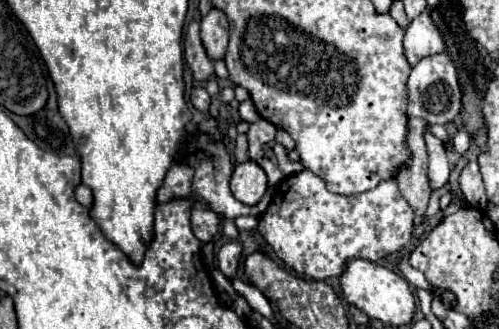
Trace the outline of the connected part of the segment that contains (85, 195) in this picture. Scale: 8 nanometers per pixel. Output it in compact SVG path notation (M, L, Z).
M78 185L76 187L76 201L84 207L92 207L94 205L94 197L92 197L92 191L86 187L86 185Z

